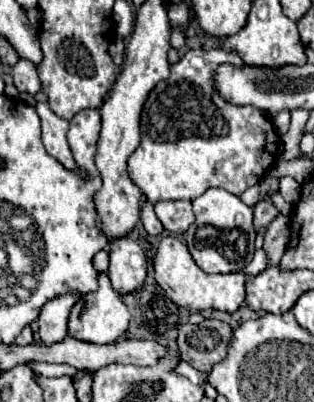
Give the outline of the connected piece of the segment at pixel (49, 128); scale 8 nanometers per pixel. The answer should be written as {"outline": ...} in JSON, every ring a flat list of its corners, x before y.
{"outline":[[38,102,35,109,41,120,42,142,46,151,60,161,68,171,76,173,78,177,88,179,88,173,84,173,84,169,80,169,70,153,70,147,66,143,66,131,68,131,68,121,60,119,54,111,52,111,47,102]]}

